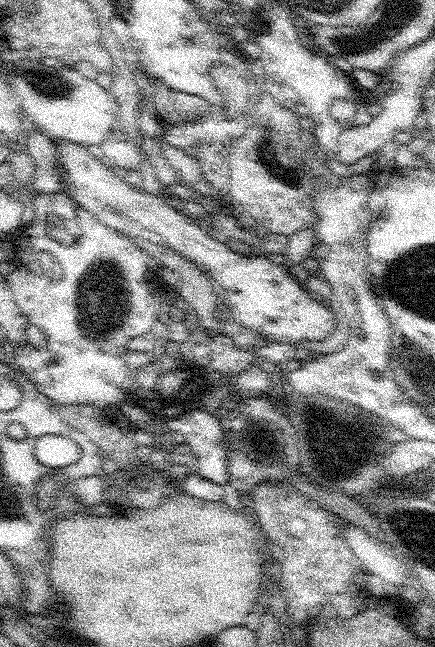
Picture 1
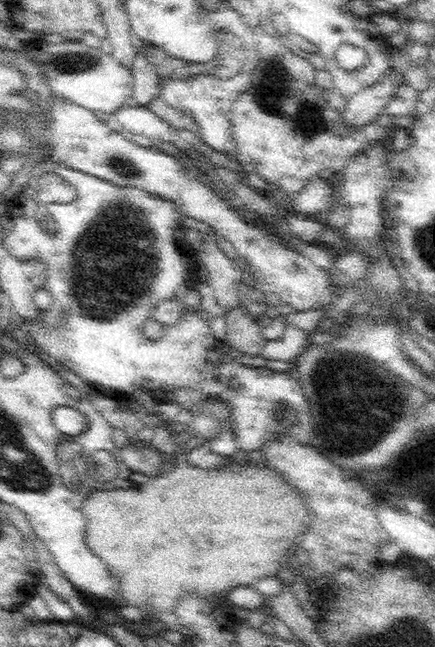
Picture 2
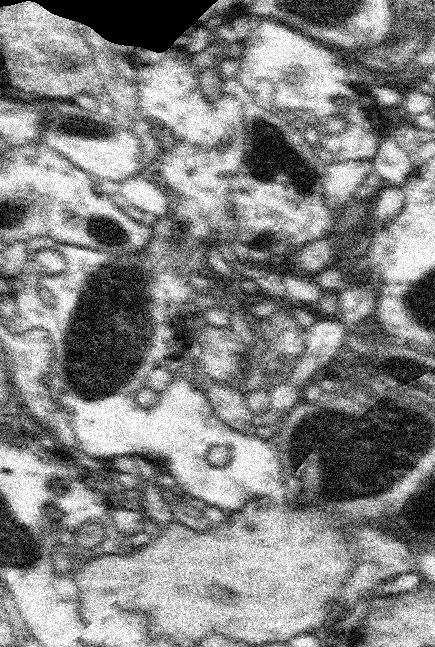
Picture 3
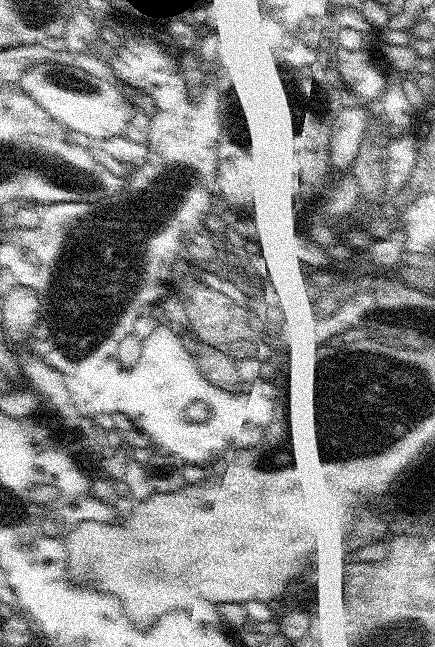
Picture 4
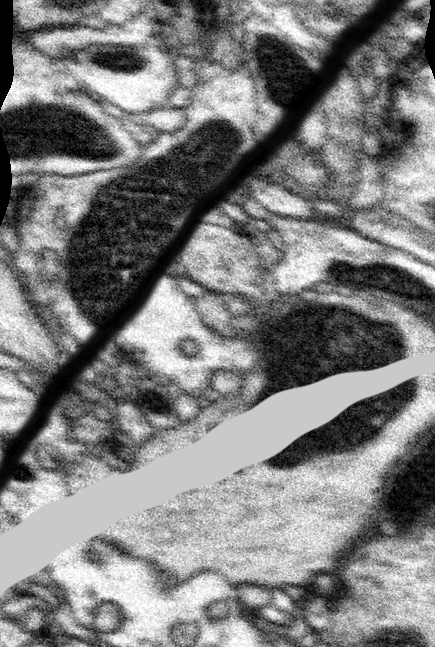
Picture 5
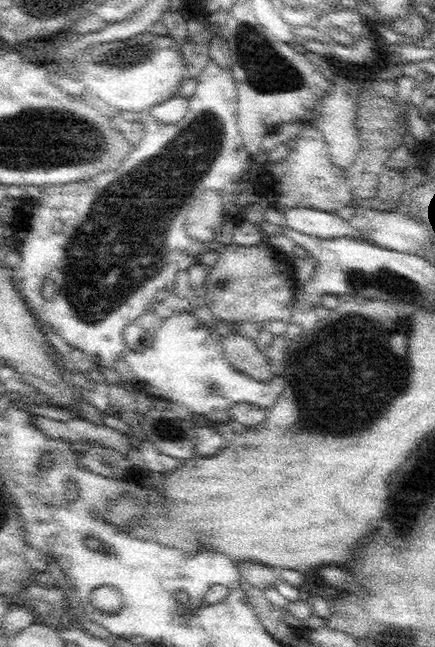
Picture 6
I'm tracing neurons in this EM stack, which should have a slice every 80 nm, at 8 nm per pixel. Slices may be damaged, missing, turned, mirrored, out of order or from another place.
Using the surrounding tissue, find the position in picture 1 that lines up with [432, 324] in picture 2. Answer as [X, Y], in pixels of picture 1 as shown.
[413, 362]

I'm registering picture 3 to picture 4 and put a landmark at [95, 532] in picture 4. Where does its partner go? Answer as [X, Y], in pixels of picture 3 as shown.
[110, 565]

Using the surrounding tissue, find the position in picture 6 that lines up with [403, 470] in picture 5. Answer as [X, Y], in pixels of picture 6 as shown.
[402, 465]

